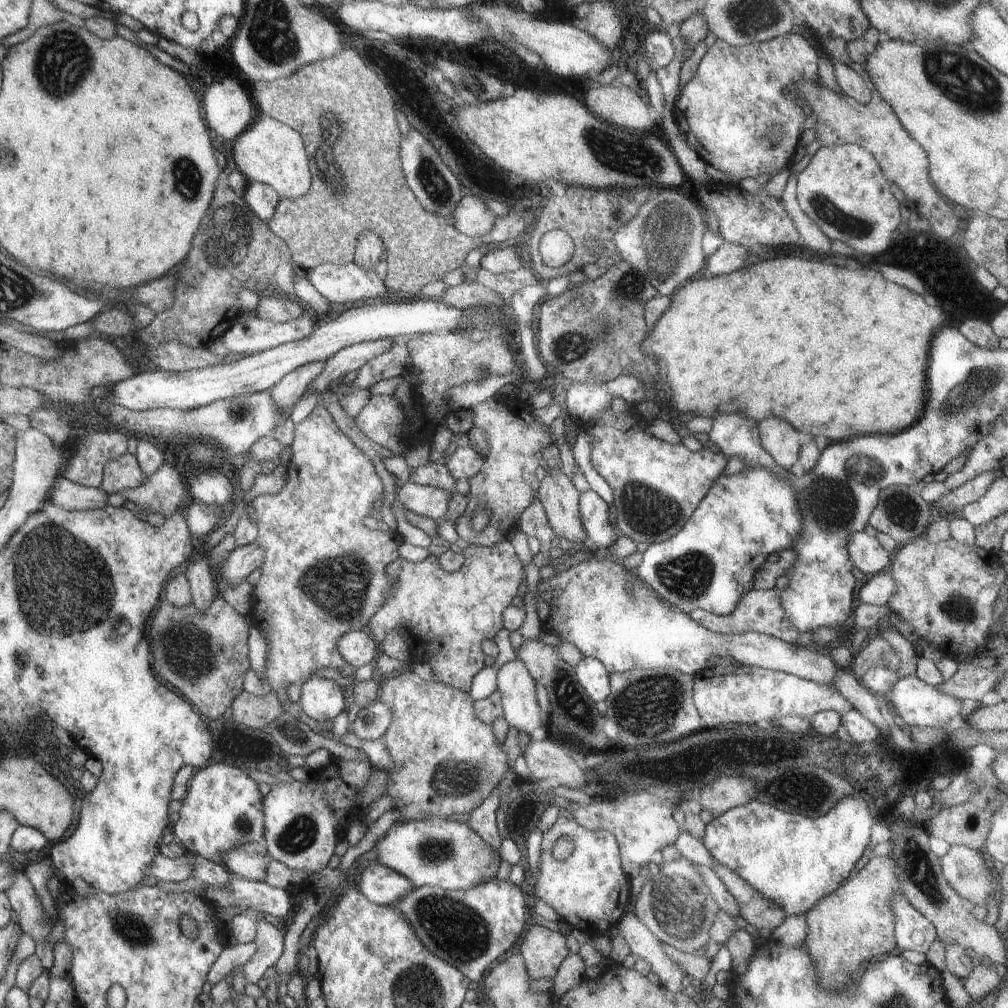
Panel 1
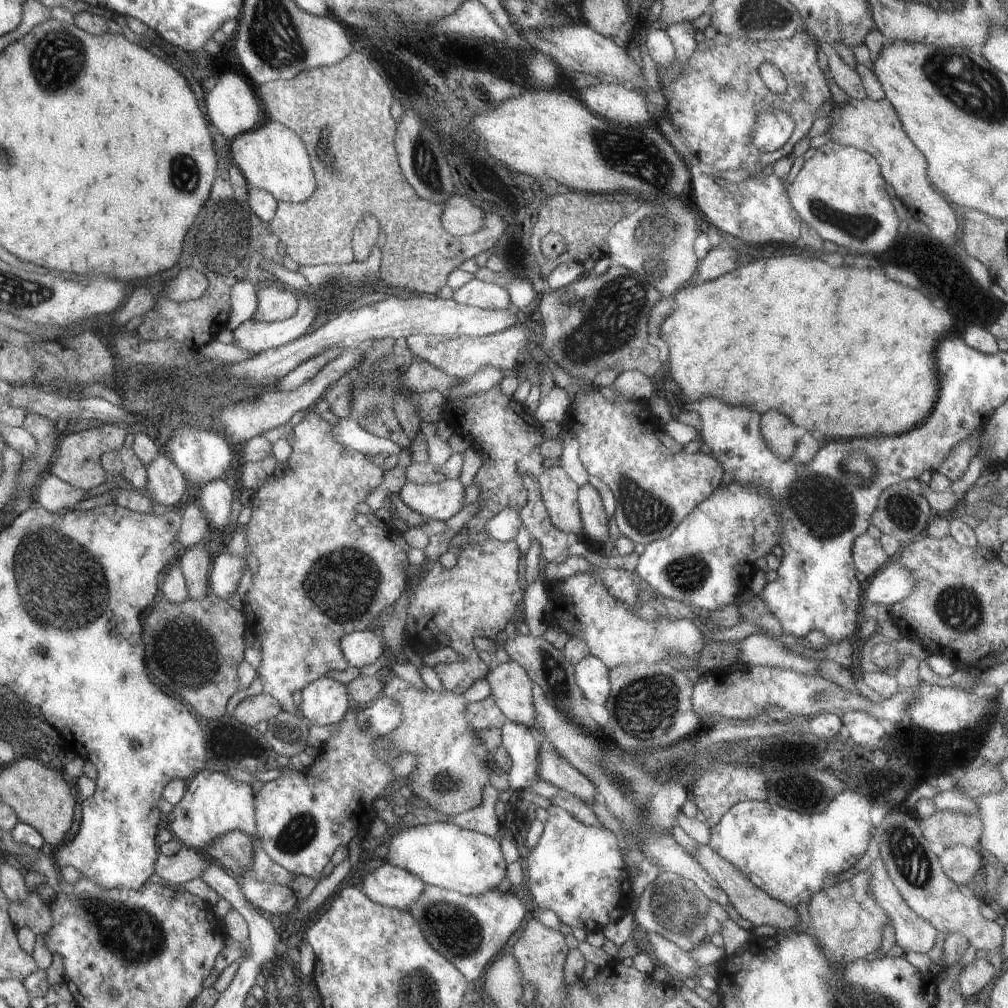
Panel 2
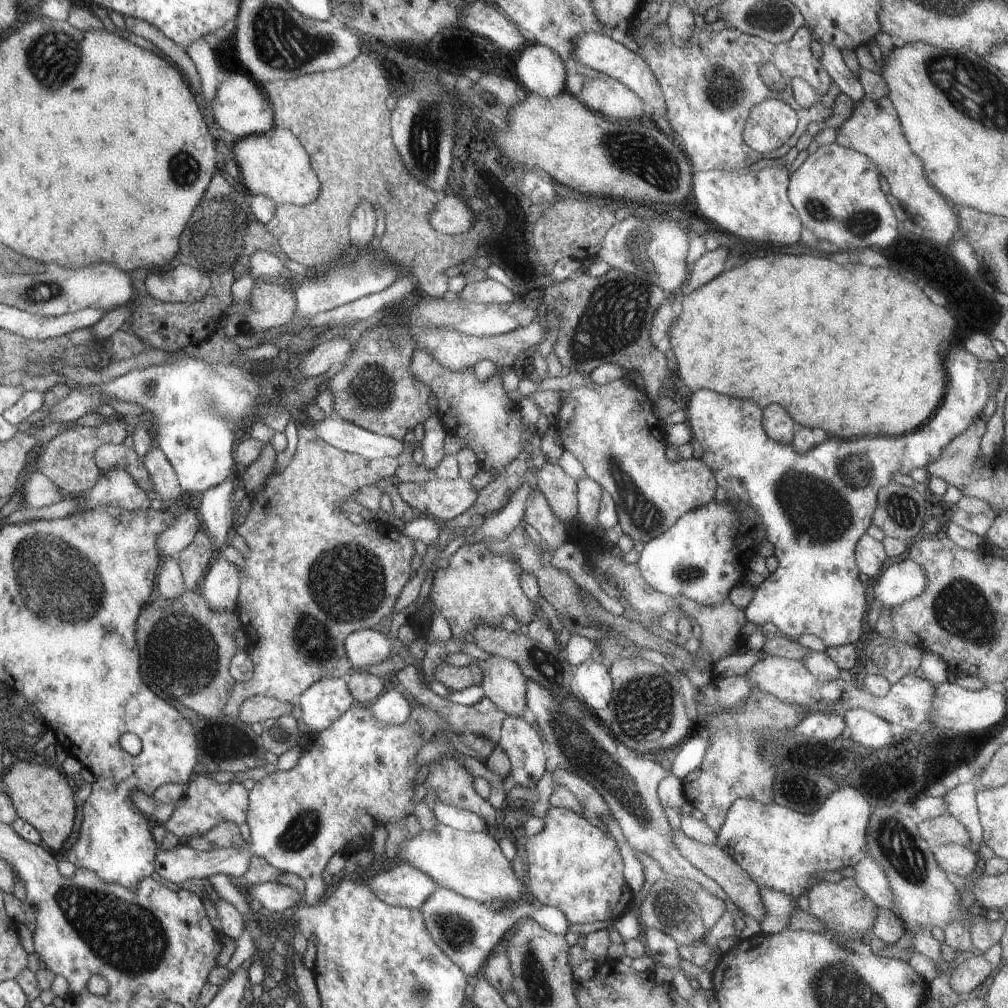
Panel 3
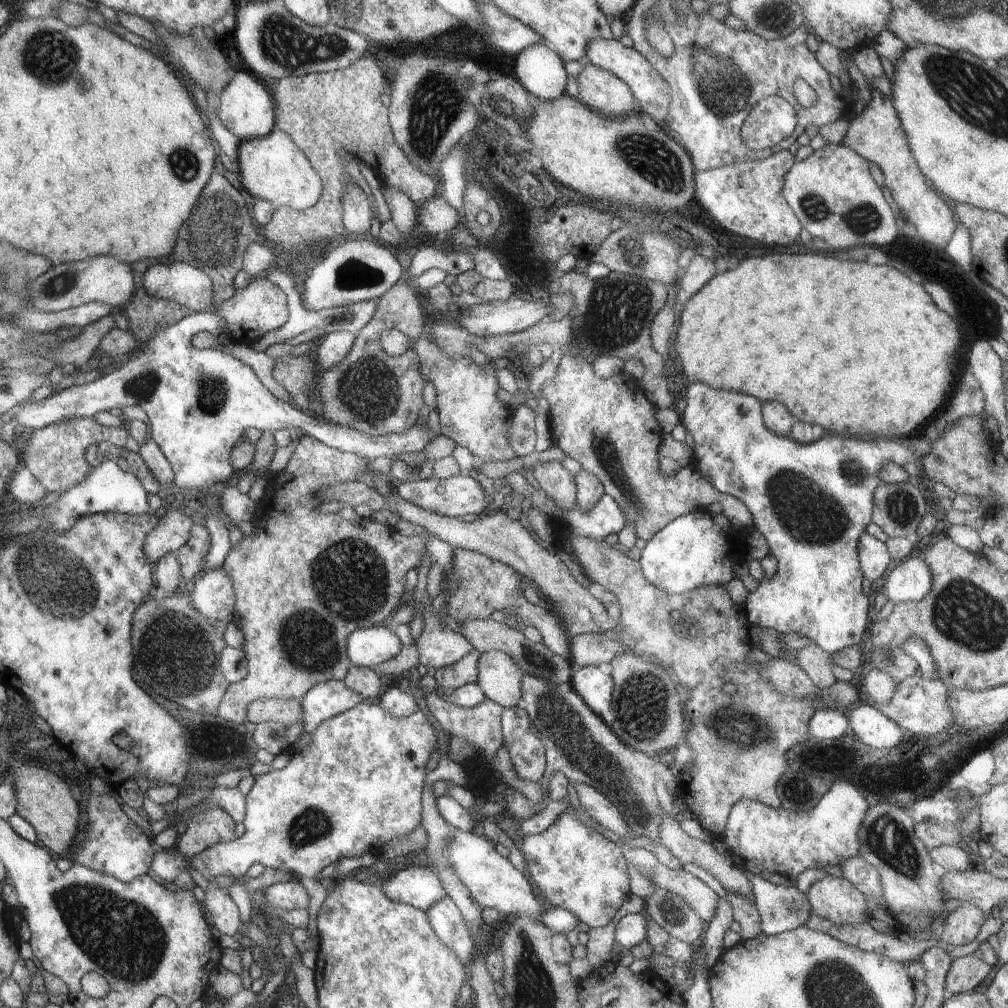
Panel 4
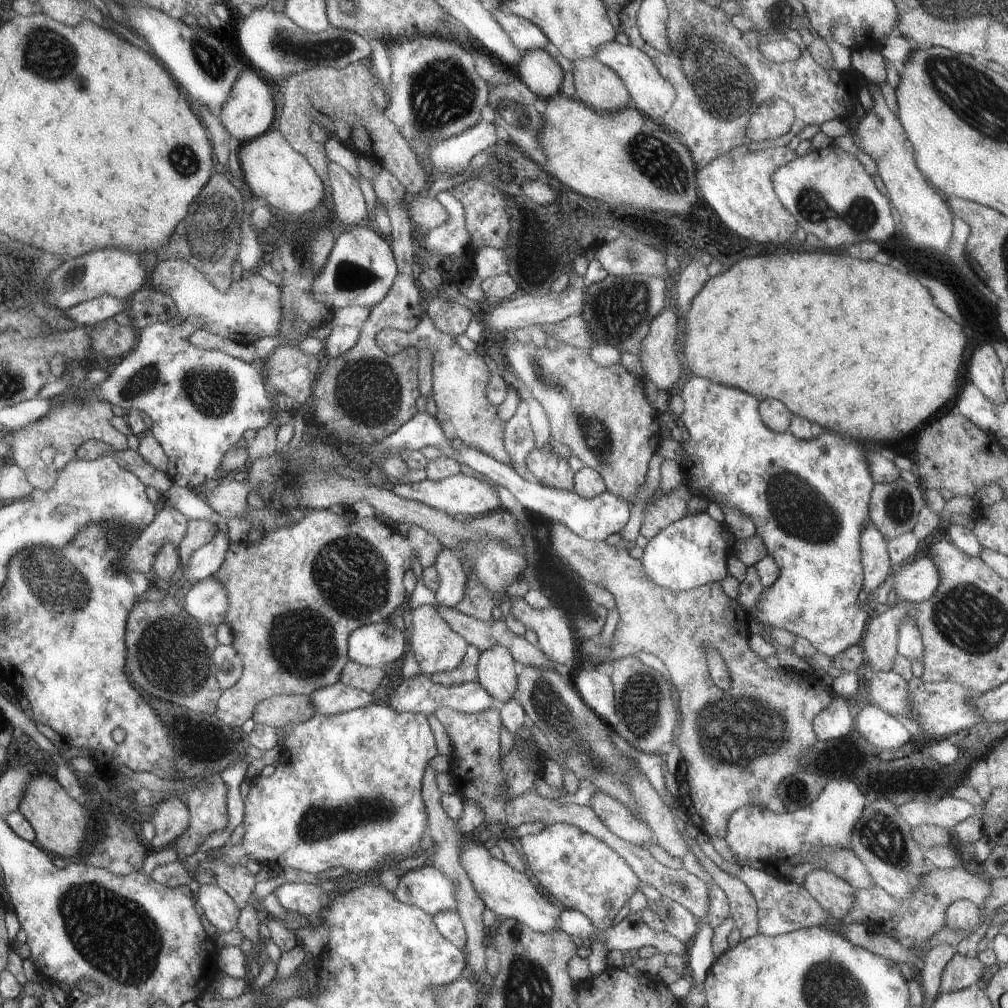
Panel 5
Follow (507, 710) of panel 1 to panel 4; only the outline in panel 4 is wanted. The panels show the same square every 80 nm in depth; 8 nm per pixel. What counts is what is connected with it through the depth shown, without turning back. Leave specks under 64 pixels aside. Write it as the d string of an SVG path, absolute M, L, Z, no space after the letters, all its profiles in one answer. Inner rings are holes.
M496 650L481 653L478 671L477 684L487 700L503 708L521 705L522 675L508 654Z

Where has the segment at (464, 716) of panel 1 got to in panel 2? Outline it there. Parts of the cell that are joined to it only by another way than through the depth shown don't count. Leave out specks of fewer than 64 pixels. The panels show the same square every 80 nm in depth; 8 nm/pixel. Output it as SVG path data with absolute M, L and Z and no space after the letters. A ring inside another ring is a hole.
M398 675L393 676L385 686L384 696L394 699L403 710L400 724L389 732L386 736L391 741L393 747L401 754L412 754L416 756L417 765L407 776L409 783L404 787L404 792L409 797L418 797L428 802L432 810L442 812L446 815L457 815L480 806L484 802L484 790L490 786L490 762L493 760L494 750L482 743L476 730L467 717L467 705L470 704L465 699L463 693L432 690L429 687L419 689L411 685Z

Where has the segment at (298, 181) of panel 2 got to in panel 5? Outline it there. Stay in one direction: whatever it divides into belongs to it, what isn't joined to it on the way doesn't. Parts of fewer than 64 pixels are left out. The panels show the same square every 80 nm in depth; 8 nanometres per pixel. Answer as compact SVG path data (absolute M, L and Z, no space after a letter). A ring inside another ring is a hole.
M274 128L250 142L246 141L238 148L238 158L242 180L257 202L272 204L276 210L287 211L291 216L302 216L319 207L326 198L325 183L310 166L309 160Z

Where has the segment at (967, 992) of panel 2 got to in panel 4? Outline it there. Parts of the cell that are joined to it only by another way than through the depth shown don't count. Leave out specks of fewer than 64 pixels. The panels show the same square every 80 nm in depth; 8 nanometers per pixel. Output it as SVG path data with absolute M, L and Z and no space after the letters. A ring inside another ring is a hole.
M978 952L970 954L969 956L964 956L963 958L953 959L951 968L949 969L948 974L946 974L944 986L945 998L949 998L950 996L959 993L980 989L982 982L986 980L986 976L994 969L995 966L988 964L987 960Z

